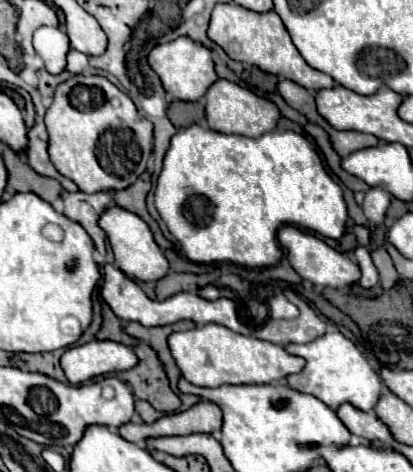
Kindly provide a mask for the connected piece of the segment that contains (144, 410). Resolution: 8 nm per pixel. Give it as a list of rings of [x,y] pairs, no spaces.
[[[137,400],[135,402],[135,410],[137,410],[137,414],[141,416],[141,420],[143,422],[155,422],[157,418],[161,418],[163,416],[163,412],[157,412],[149,402],[143,402],[143,400]]]

